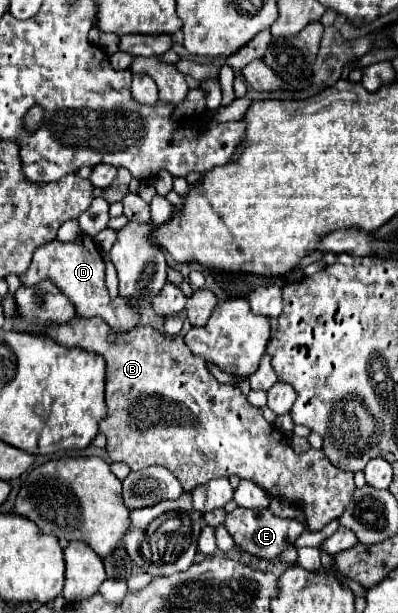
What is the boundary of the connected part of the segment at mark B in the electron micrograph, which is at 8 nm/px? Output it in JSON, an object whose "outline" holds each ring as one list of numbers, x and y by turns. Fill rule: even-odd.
{"outline":[[78,318,70,324,48,328,46,334,62,346,78,346,82,350,96,352,106,360,108,416,100,422,100,432,108,438,108,456,114,462,124,462,130,470,144,470,154,464,164,466,180,480,184,492,192,492,194,488,220,476,228,478,236,474,240,478,250,478,268,494,300,504,306,512,308,530,322,530,352,502,356,488,352,472,336,468,322,450,310,448,304,454,296,454,286,436,274,424,264,420,262,410,252,406,238,386,218,384,218,380,204,366,204,360,200,360,200,356,192,356,182,336,160,334,160,330,144,326,122,334,116,342,108,342,110,328,98,318]]}

